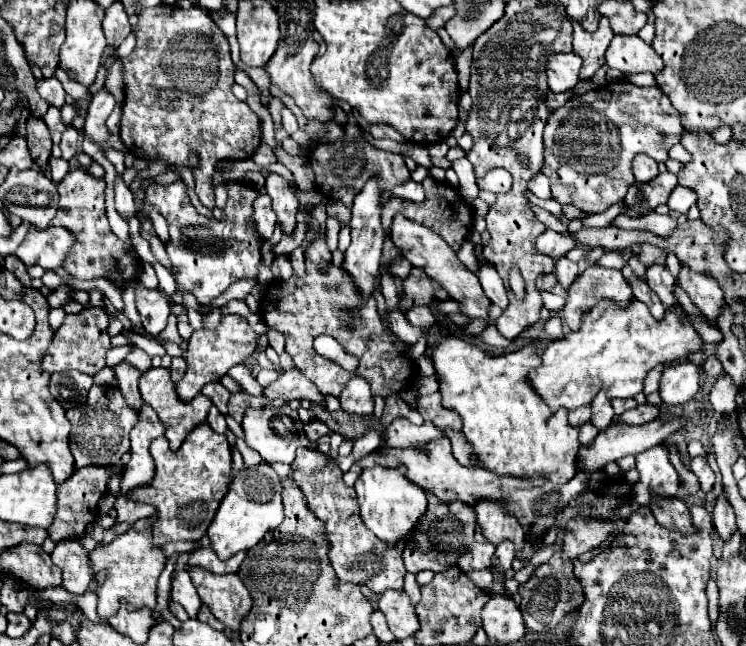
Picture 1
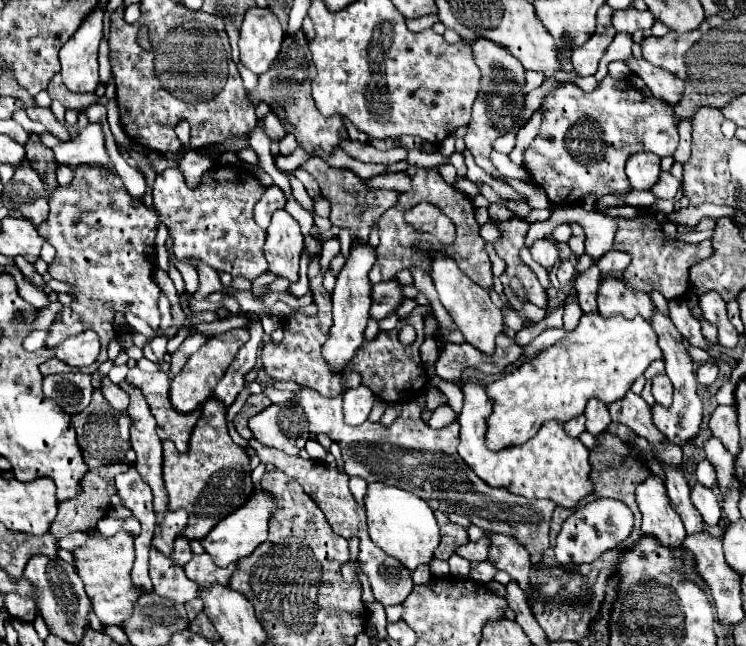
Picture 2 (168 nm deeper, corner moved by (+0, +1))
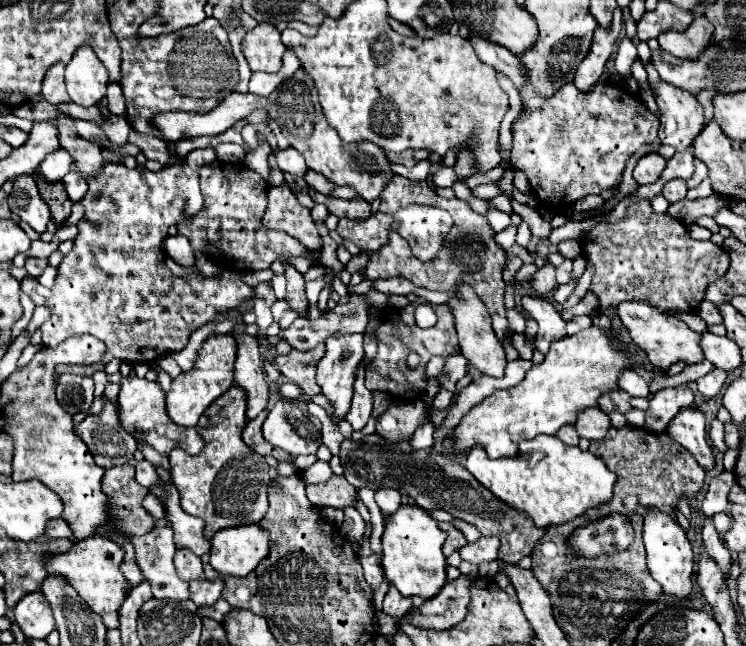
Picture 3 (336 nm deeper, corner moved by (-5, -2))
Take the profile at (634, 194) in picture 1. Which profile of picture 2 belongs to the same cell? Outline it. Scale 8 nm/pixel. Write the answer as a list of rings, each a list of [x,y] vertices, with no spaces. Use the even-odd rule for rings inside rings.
[[[663,171],[659,181],[651,187],[651,193],[659,199],[673,199],[677,195],[679,187],[681,187],[681,183],[669,171]]]

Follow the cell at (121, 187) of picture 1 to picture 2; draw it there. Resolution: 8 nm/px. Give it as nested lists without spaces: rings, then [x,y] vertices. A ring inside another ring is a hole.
[[[89,123],[85,129],[77,133],[75,139],[57,145],[53,151],[55,151],[55,161],[59,165],[79,167],[87,163],[87,165],[103,165],[109,171],[115,171],[115,167],[109,161],[101,123]]]

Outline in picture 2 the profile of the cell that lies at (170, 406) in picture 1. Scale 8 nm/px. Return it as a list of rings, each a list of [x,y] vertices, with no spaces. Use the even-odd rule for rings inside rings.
[[[131,367],[127,381],[143,391],[153,417],[157,419],[159,439],[171,439],[179,451],[187,451],[191,431],[201,415],[201,407],[183,415],[175,411],[169,401],[169,377],[165,371],[147,373],[139,367]]]

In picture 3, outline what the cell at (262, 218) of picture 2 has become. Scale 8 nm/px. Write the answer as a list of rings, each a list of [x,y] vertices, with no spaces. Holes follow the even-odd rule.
[[[288,184],[268,188],[268,206],[262,222],[268,228],[288,232],[312,252],[322,248],[322,240],[318,236],[310,210],[298,202],[296,194]]]

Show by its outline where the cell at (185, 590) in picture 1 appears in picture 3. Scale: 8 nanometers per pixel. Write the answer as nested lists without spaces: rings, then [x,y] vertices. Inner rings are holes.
[[[154,528],[144,536],[132,536],[130,542],[136,548],[136,562],[144,578],[152,586],[152,594],[158,600],[186,600],[190,596],[188,582],[180,580],[174,568],[174,540],[172,528]]]

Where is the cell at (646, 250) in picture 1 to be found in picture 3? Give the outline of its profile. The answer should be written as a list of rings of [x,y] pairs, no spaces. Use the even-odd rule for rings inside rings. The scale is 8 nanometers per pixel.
[[[636,200],[632,206],[626,208],[626,214],[618,222],[598,222],[590,228],[582,242],[582,254],[588,262],[594,264],[594,278],[590,284],[590,292],[598,298],[600,308],[606,306],[616,308],[624,300],[642,300],[650,306],[666,310],[668,314],[678,312],[694,312],[698,304],[704,300],[706,288],[722,278],[728,270],[728,252],[722,246],[708,242],[698,242],[690,238],[690,234],[680,234],[676,230],[686,230],[684,222],[672,218],[670,214],[656,214],[648,200]]]

